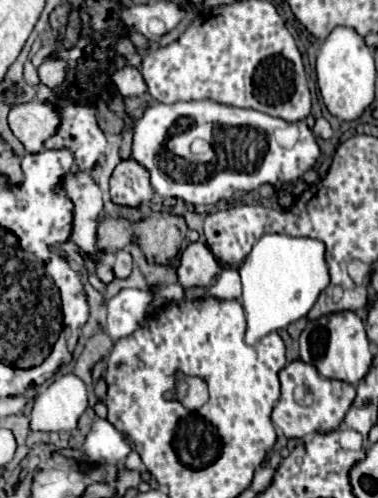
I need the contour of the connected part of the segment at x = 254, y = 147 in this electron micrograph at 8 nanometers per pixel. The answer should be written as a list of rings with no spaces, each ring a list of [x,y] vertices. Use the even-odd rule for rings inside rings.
[[[215,100],[151,104],[133,126],[131,158],[149,172],[151,186],[161,198],[183,200],[189,206],[215,204],[223,198],[231,198],[237,190],[251,192],[263,184],[289,188],[315,164],[319,146],[307,124],[297,122],[297,144],[291,150],[281,148],[273,132],[285,124],[287,122],[281,118],[257,110],[225,106]],[[195,138],[211,144],[211,158],[205,154],[191,154],[189,146]]]

